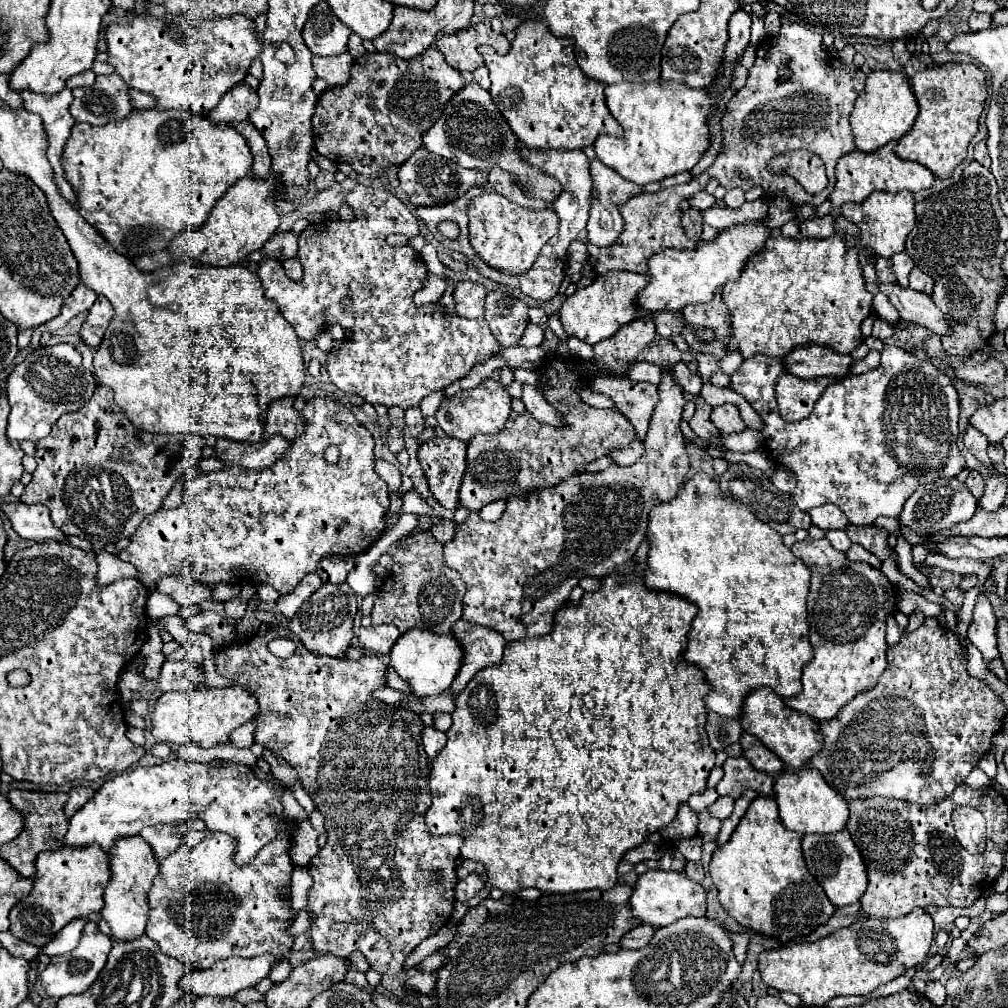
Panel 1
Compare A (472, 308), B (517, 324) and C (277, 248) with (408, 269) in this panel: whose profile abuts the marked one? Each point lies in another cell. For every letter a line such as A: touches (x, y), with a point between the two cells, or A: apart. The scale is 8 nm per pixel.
A: touches (469, 318)
B: touches (492, 333)
C: touches (298, 245)

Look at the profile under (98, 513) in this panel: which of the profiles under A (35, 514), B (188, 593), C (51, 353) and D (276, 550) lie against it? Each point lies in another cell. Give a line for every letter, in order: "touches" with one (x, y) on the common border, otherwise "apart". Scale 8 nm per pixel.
A: touches (49, 514)
B: apart
C: touches (68, 412)
D: touches (142, 520)

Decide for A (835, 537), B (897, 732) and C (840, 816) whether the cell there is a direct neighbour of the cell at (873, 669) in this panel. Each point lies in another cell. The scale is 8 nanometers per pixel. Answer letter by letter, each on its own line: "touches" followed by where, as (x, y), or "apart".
A: touches (833, 545)
B: touches (861, 692)
C: apart

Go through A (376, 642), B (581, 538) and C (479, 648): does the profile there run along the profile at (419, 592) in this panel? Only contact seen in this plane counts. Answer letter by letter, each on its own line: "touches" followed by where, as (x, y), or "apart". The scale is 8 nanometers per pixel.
A: touches (389, 623)
B: touches (459, 576)
C: touches (453, 624)

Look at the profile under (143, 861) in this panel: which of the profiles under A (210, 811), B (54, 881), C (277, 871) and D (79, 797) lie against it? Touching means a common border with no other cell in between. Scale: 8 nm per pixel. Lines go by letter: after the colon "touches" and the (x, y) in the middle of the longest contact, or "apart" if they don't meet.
A: touches (121, 839)
B: touches (108, 884)
C: touches (147, 897)
D: apart

